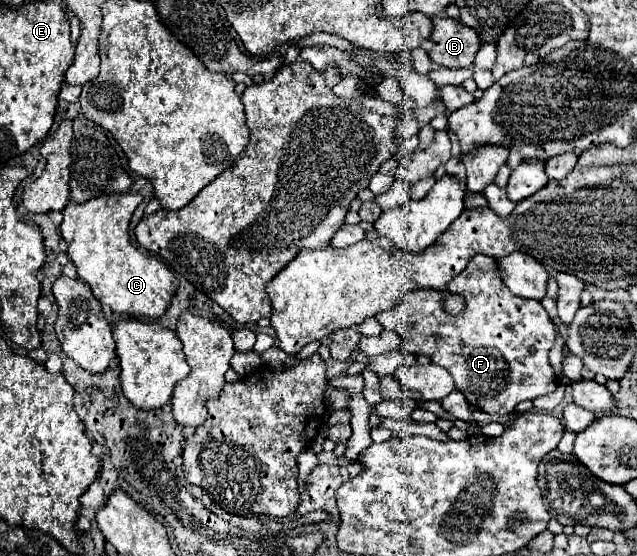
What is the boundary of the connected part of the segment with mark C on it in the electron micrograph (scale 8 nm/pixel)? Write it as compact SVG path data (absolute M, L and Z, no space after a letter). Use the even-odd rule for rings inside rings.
M131 191L93 197L85 203L69 201L63 209L61 235L79 279L91 287L93 295L103 305L117 315L157 319L165 313L177 289L177 277L159 259L151 259L151 255L139 251L131 243L129 221L141 201L143 195Z

